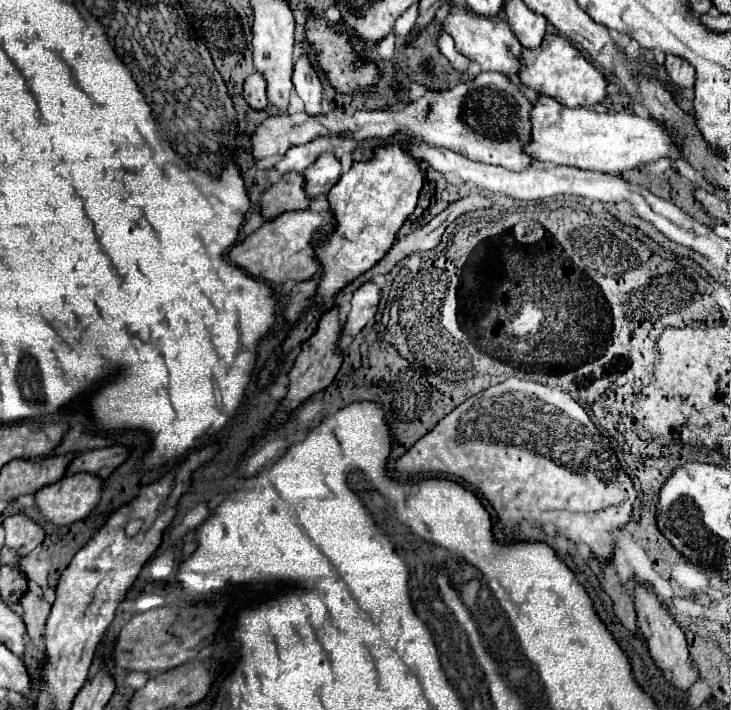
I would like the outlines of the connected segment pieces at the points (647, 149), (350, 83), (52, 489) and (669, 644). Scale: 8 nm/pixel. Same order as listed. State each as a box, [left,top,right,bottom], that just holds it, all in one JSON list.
[[524,96,674,172],[308,18,378,92],[36,474,102,526],[632,582,698,692]]

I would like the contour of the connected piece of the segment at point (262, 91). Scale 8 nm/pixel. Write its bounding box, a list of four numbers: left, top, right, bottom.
[244,72,268,110]

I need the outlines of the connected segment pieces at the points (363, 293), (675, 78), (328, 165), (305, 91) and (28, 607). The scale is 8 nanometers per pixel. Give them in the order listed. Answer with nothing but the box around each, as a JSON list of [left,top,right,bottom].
[[344,282,380,334],[664,54,696,88],[302,152,340,198],[292,54,322,114],[20,582,50,650]]

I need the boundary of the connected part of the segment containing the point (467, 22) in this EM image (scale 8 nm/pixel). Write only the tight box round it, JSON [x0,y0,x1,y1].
[442,4,520,74]

